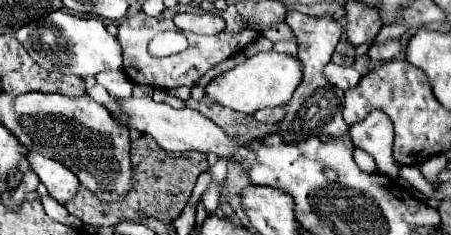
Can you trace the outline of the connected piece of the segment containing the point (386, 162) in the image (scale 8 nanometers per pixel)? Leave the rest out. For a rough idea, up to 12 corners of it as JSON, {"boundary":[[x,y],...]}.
{"boundary":[[383,112],[353,124],[349,136],[381,174],[399,176],[393,126]]}

